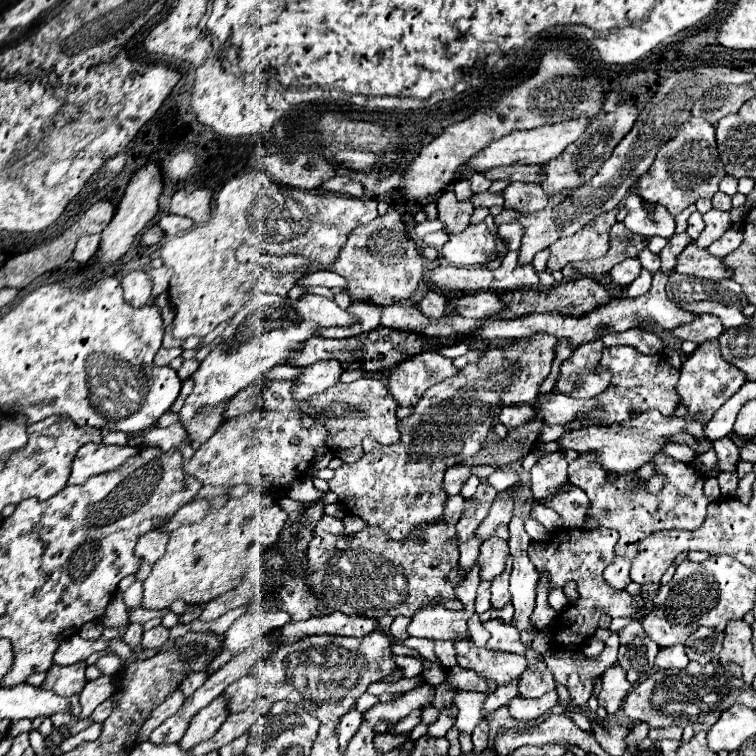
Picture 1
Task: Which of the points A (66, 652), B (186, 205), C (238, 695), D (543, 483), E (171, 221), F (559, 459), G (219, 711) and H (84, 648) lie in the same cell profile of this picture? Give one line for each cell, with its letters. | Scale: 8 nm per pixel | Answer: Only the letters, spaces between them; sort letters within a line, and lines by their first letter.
A H
B
C
D F
E
G

